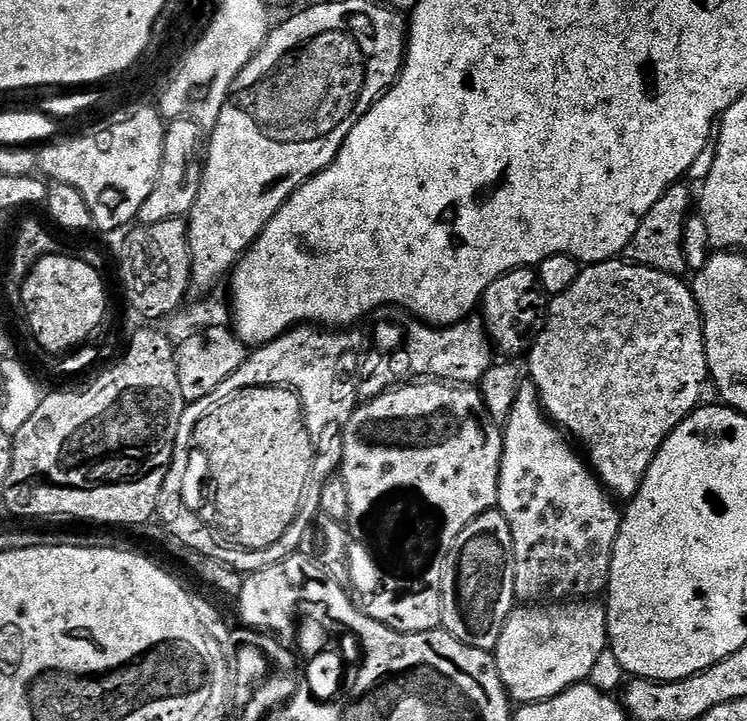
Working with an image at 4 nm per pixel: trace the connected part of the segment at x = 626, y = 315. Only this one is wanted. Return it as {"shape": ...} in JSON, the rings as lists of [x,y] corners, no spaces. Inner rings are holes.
{"shape":[[[617,258],[614,260],[603,260],[601,264],[589,264],[580,273],[580,277],[574,282],[574,286],[570,286],[570,290],[566,290],[562,294],[551,297],[548,305],[548,314],[544,317],[544,329],[538,333],[536,340],[531,346],[530,351],[527,353],[526,361],[528,360],[528,368],[526,364],[526,372],[530,375],[530,382],[536,387],[536,392],[540,396],[540,405],[544,407],[545,412],[548,413],[549,420],[556,425],[557,428],[563,430],[573,441],[579,442],[581,440],[584,443],[583,451],[586,453],[587,459],[590,461],[591,467],[594,469],[596,476],[600,479],[600,483],[608,489],[609,493],[613,497],[631,498],[636,495],[636,491],[642,486],[642,482],[646,478],[646,470],[650,466],[650,462],[654,462],[654,458],[658,454],[658,450],[662,446],[662,442],[666,442],[666,438],[677,428],[679,424],[684,421],[690,413],[696,411],[700,404],[700,395],[702,394],[702,386],[710,379],[708,374],[708,363],[706,362],[706,350],[704,349],[704,323],[700,317],[700,307],[696,305],[696,299],[692,293],[691,287],[681,277],[671,276],[666,274],[662,270],[654,270],[653,268],[647,268],[641,264],[634,264],[624,258]]]}

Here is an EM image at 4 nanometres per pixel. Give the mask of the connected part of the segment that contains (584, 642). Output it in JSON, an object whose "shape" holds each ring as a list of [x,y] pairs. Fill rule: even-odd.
{"shape":[[[548,602],[543,606],[517,606],[508,616],[506,626],[502,626],[502,638],[494,649],[498,674],[509,697],[521,705],[536,704],[562,694],[567,688],[583,684],[588,679],[598,654],[609,647],[608,609],[600,602]]]}

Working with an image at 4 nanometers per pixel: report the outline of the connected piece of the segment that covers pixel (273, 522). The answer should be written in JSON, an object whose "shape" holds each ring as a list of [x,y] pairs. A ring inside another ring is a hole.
{"shape":[[[247,388],[209,408],[201,420],[195,421],[194,428],[195,447],[204,450],[209,459],[210,512],[216,515],[215,527],[241,548],[262,550],[274,546],[300,512],[306,478],[310,478],[317,451],[314,437],[307,430],[299,395],[291,388]]]}

